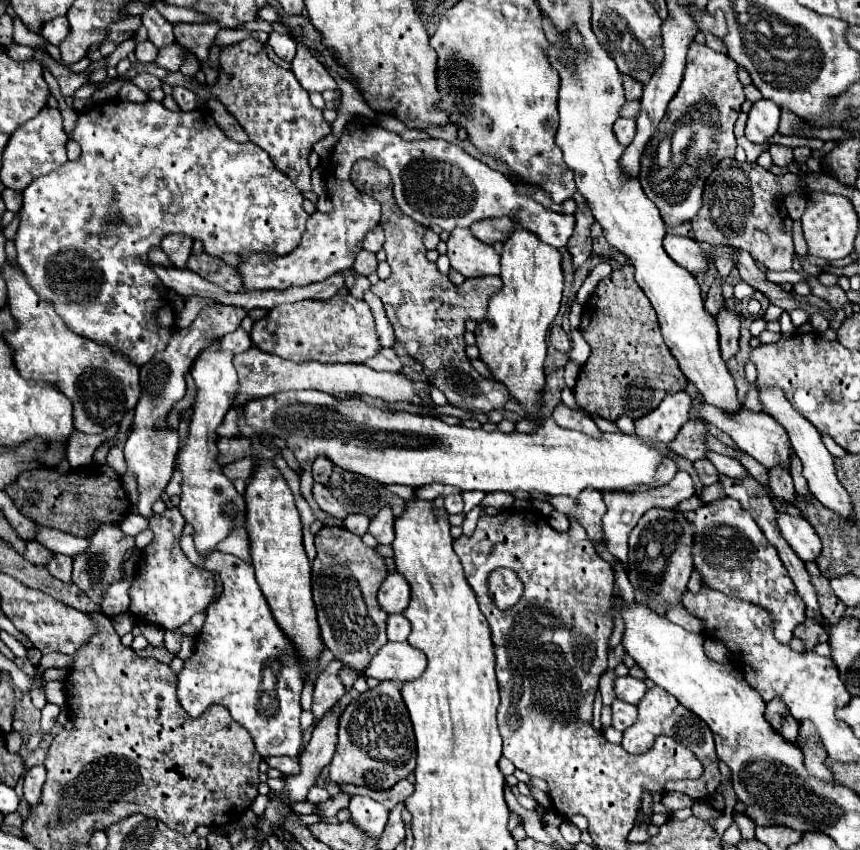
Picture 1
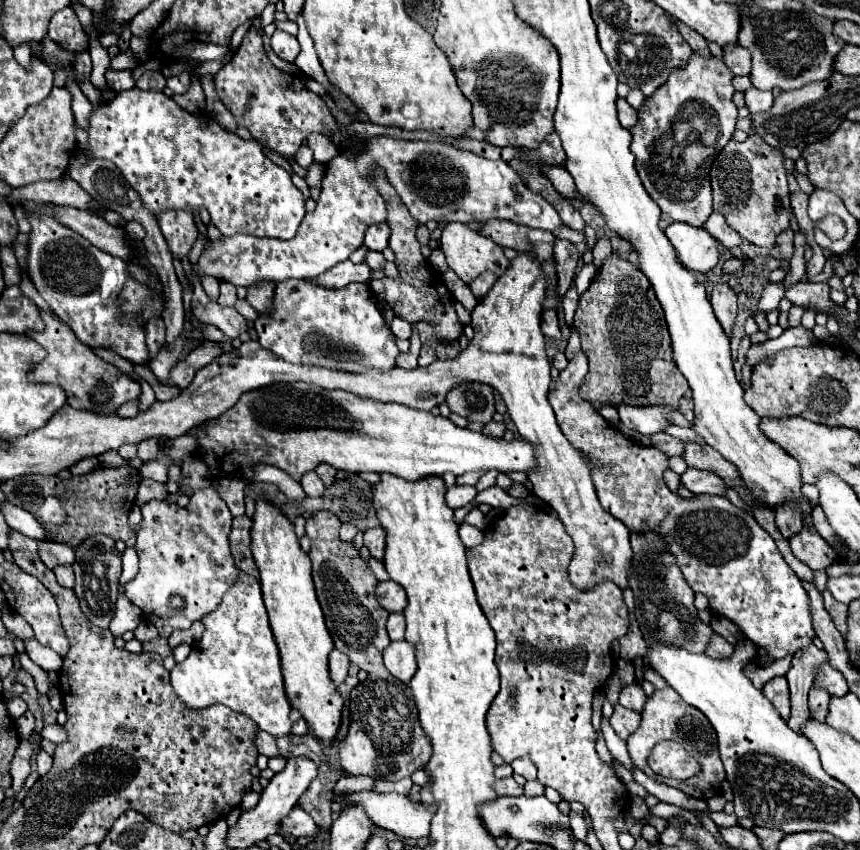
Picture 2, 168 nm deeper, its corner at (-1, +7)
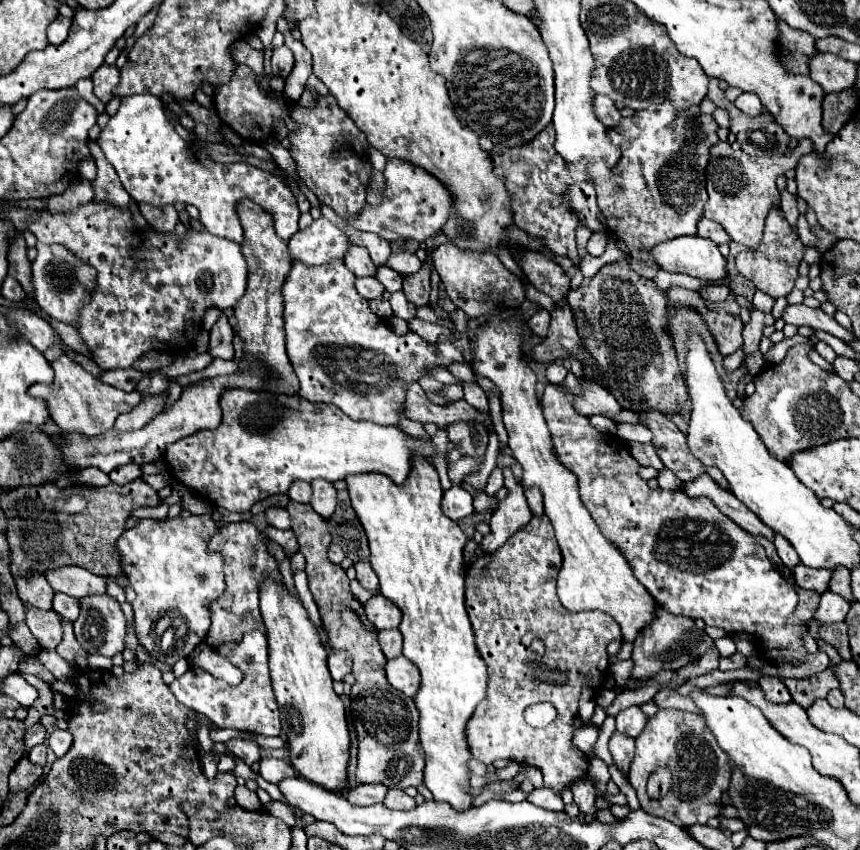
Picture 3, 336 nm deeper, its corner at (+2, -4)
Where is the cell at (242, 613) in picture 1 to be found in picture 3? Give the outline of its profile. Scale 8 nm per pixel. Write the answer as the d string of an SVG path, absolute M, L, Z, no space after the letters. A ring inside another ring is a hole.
M249 631L243 635L243 641L239 643L223 643L217 645L217 653L225 659L229 659L237 669L243 671L243 681L233 687L223 679L213 677L201 667L189 667L185 675L177 677L169 687L177 701L187 705L189 709L195 709L203 715L207 715L215 725L221 729L231 727L239 731L251 731L265 737L279 735L281 733L281 721L279 721L279 707L271 689L271 677L267 667L267 637L261 631Z

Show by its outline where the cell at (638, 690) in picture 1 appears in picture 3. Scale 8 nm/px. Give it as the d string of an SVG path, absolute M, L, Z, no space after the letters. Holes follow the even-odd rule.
M627 707L617 715L617 731L631 737L637 737L643 731L645 723L647 723L647 717L643 715L641 707Z

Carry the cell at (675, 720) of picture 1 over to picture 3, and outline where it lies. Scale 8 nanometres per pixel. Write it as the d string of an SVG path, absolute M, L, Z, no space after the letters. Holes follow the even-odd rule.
M659 709L653 715L643 733L637 737L635 759L629 767L629 783L635 787L641 807L651 815L669 819L679 827L691 827L695 823L705 823L711 817L721 813L721 795L729 787L729 759L717 745L711 731L705 727L705 721L697 713L687 713L679 709ZM667 765L673 775L673 787L669 795L663 799L649 799L647 797L647 777L653 769Z

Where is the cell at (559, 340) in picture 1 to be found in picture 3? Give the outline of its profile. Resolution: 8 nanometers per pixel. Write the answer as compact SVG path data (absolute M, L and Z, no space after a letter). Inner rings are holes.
M545 309L537 311L537 313L529 319L527 325L529 325L529 329L531 329L535 335L545 337L547 331L549 331L549 311L545 311Z

